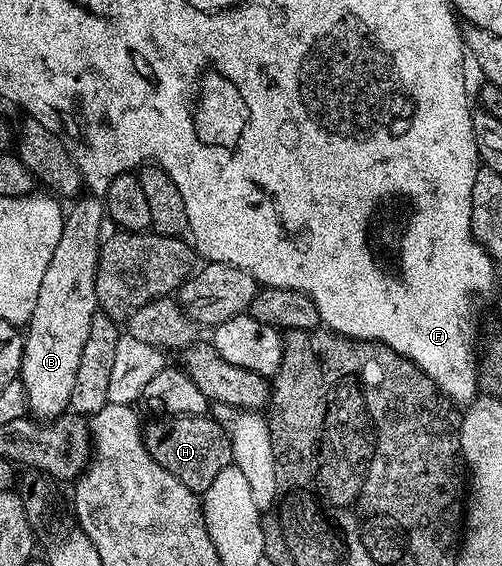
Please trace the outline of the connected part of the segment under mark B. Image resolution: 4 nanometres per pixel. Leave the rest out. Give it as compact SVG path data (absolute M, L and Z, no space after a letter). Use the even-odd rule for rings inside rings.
M97 194L87 196L87 199L79 198L79 203L65 212L63 231L56 249L52 249L52 261L44 269L44 281L40 281L36 309L32 309L32 317L24 327L20 378L26 390L29 414L36 420L54 420L69 408L76 368L88 341L90 323L99 310L94 290L98 248L104 235L104 203Z

